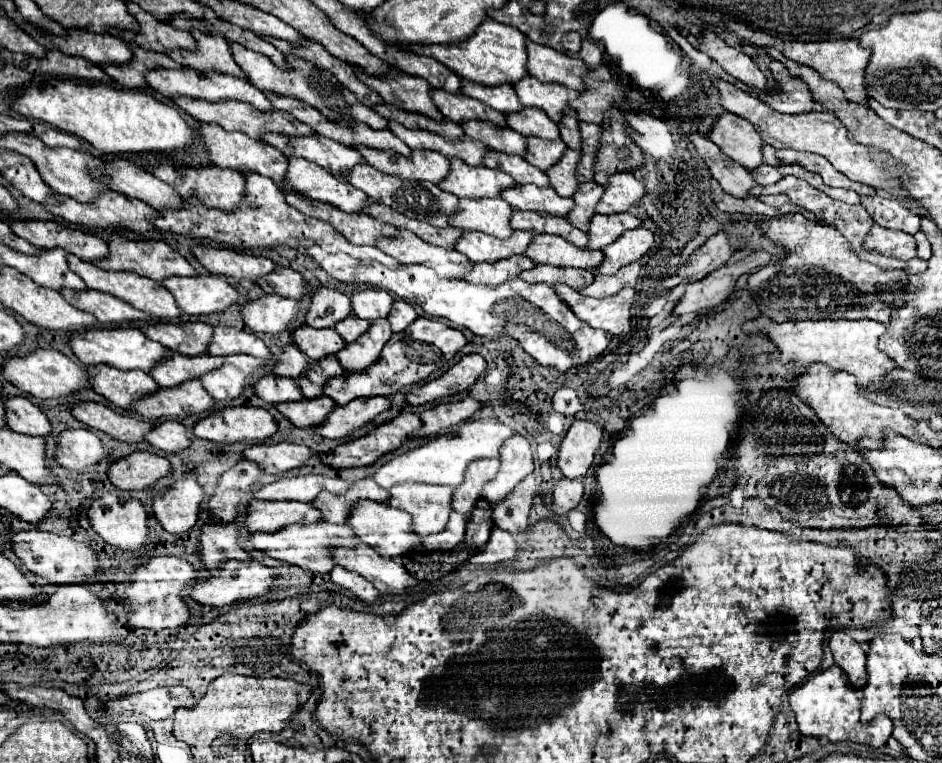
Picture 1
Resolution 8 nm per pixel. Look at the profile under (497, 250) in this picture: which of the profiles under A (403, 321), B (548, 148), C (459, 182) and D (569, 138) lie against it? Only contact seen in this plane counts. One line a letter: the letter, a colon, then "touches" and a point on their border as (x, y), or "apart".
A: apart
B: apart
C: apart
D: apart

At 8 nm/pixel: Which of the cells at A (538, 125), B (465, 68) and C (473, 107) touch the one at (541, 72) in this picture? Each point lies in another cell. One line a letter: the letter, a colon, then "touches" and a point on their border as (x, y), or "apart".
A: apart
B: touches (526, 58)
C: apart

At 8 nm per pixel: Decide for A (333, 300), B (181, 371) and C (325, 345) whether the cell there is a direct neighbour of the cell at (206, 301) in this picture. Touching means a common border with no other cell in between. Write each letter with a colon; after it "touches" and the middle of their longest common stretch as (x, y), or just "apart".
A: apart
B: apart
C: apart

